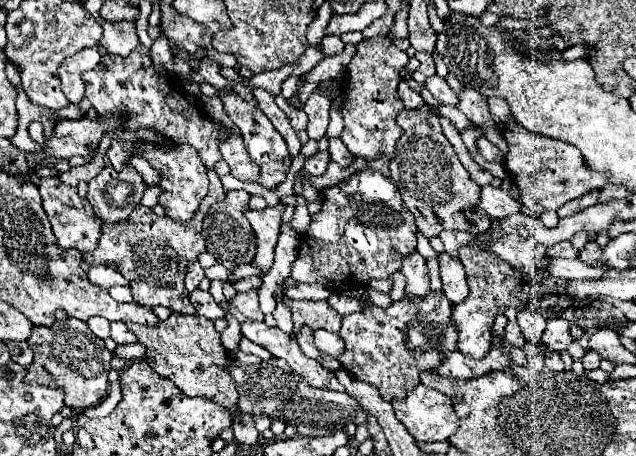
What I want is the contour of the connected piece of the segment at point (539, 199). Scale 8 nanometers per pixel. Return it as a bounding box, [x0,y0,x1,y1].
[503,122,609,218]

